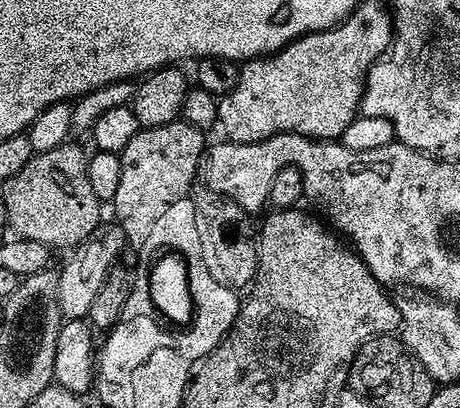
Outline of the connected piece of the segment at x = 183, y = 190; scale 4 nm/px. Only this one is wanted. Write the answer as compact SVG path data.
M178 121L158 127L143 127L135 137L131 137L131 141L127 141L127 149L120 154L119 189L111 200L111 207L117 214L114 215L115 221L130 244L144 244L155 221L163 217L163 209L190 194L207 150L205 135L202 128Z

